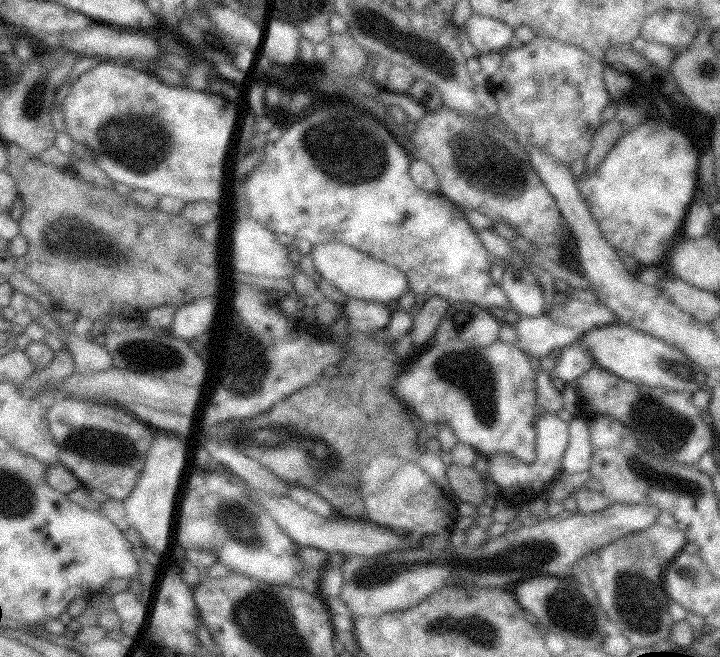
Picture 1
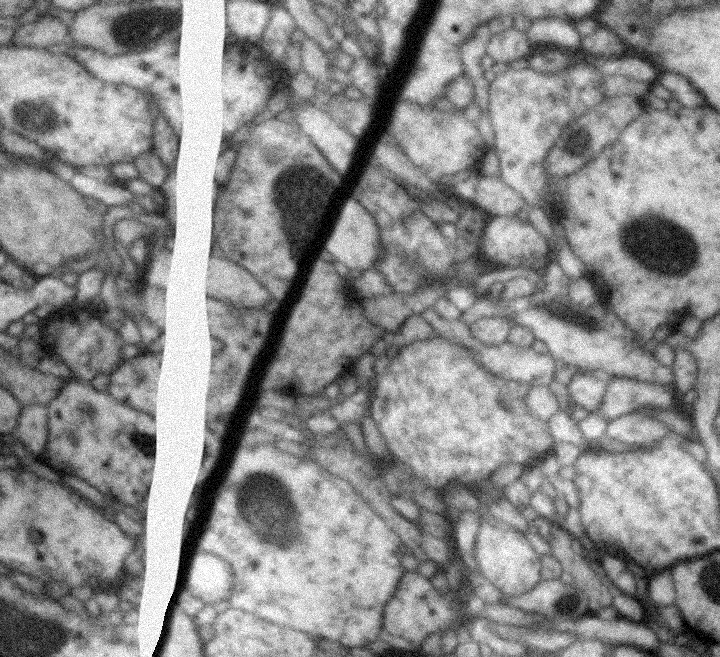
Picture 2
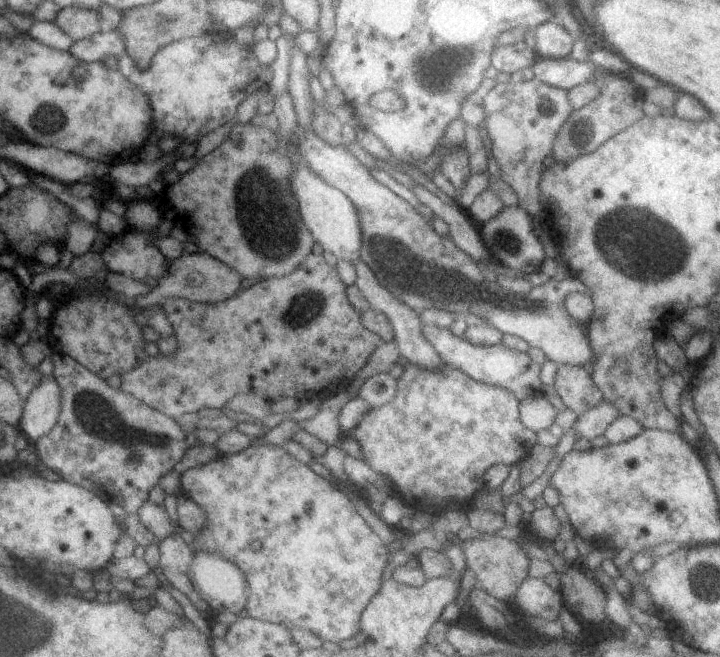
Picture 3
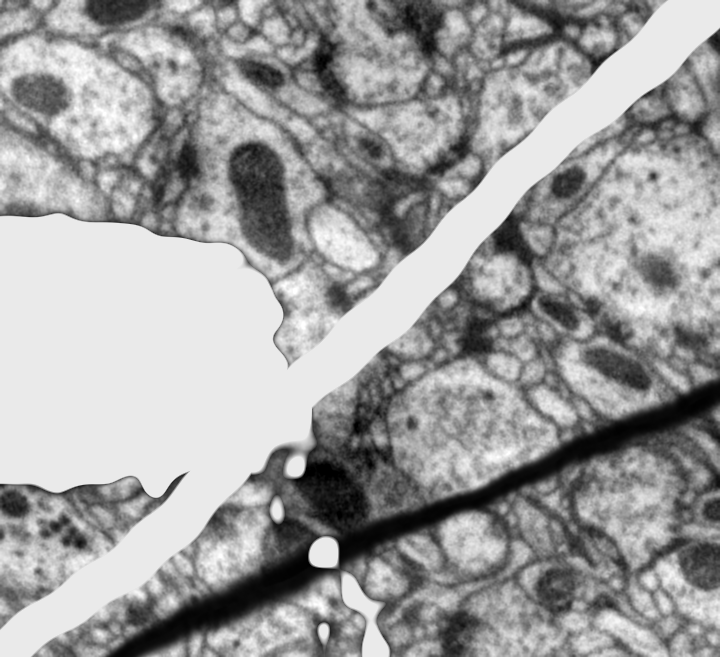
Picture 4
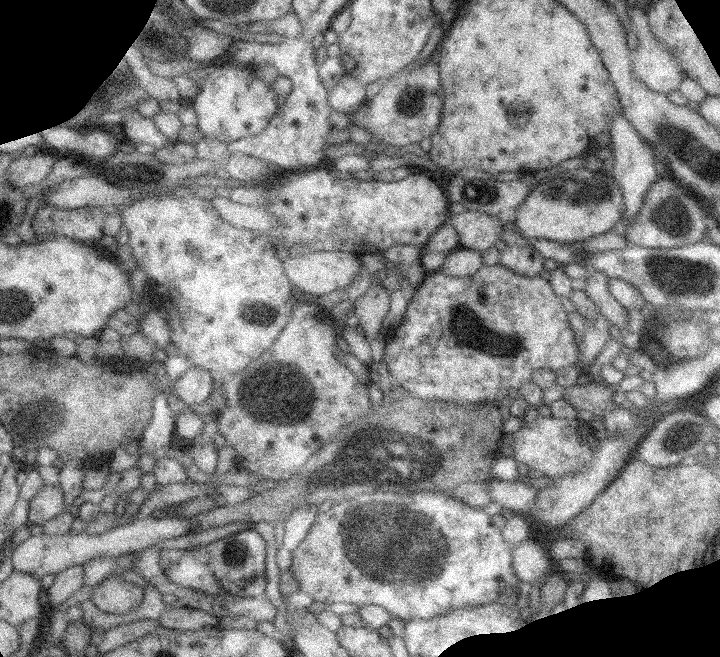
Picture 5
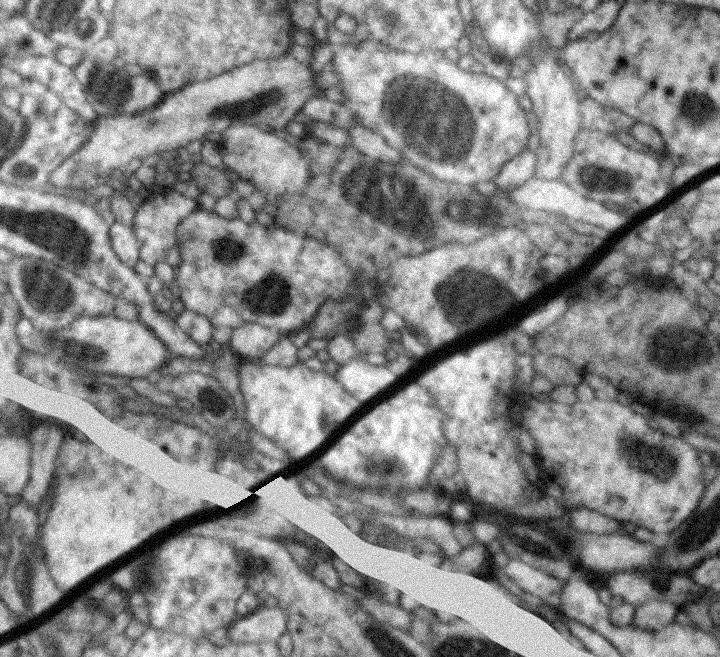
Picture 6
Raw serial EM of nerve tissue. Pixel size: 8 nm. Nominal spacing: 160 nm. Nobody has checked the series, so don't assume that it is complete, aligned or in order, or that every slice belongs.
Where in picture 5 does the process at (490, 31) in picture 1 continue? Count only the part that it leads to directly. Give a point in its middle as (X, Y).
(296, 139)

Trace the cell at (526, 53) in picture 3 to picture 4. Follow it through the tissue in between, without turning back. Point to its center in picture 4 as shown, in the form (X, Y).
(487, 44)

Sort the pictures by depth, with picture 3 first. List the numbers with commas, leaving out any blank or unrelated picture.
3, 2, 4, 5, 6, 1

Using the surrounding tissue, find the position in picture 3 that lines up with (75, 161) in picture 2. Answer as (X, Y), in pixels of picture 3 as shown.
(87, 160)

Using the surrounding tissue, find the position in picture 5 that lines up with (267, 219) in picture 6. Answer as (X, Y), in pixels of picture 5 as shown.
(495, 384)

